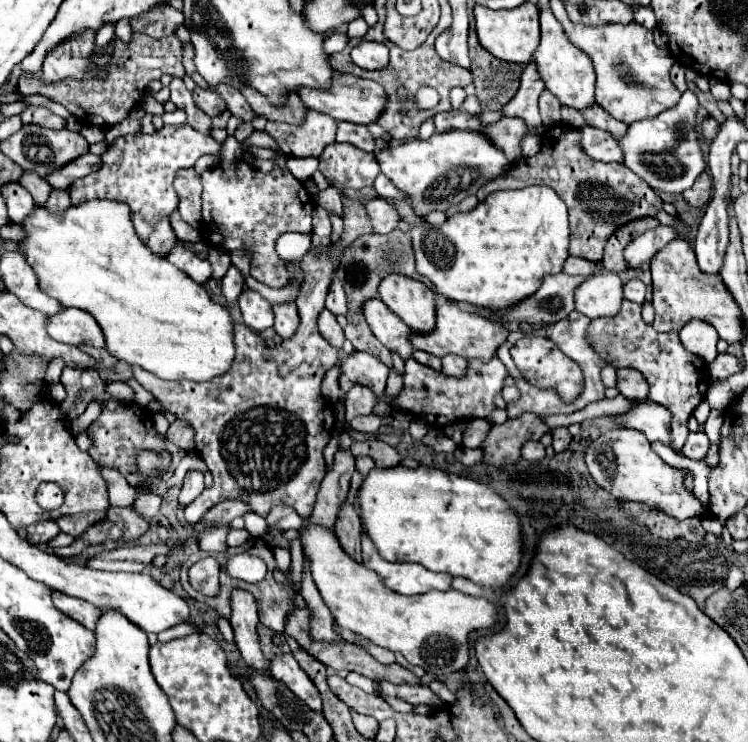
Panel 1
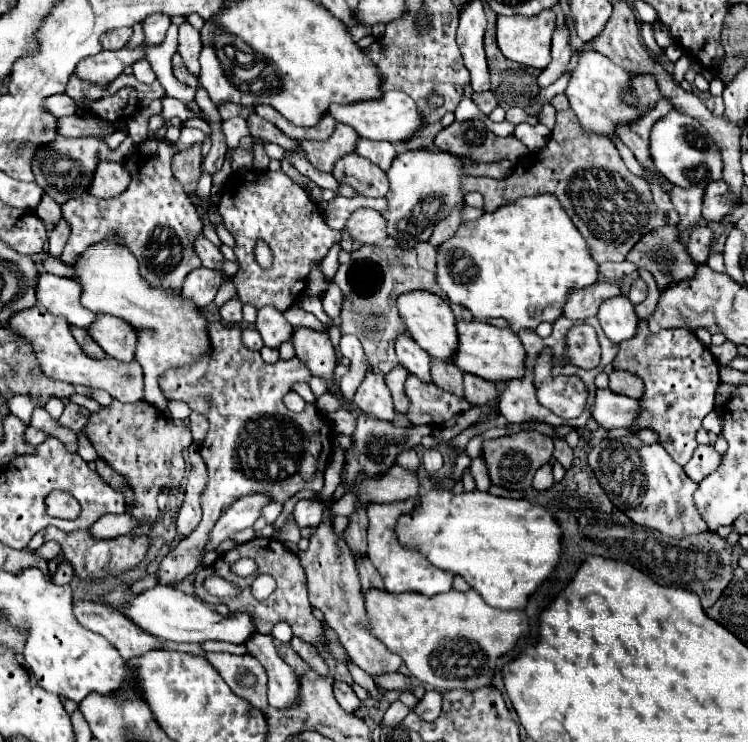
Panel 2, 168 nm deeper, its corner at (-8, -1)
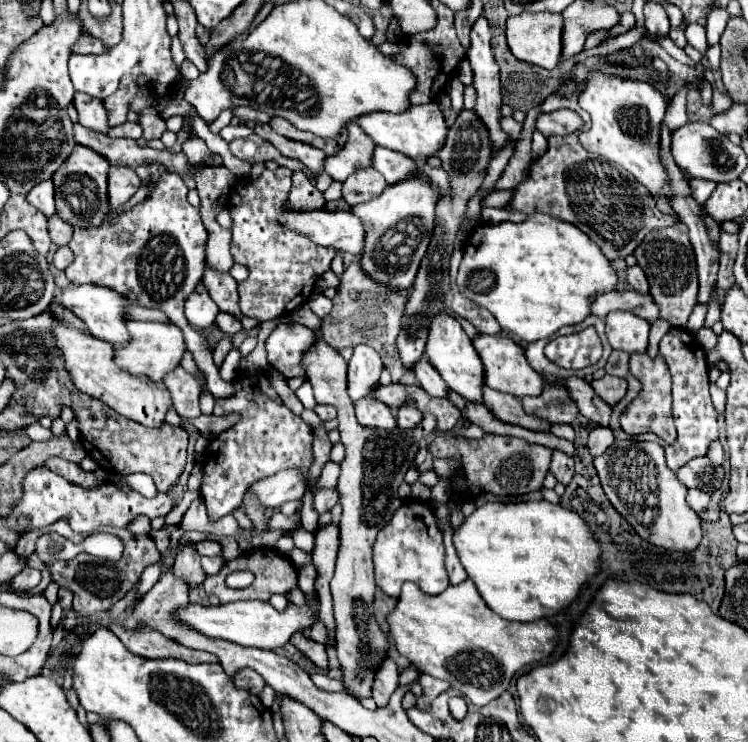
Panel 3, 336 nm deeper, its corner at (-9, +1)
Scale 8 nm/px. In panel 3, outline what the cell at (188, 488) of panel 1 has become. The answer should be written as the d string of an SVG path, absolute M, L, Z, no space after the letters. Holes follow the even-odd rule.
M184 544L184 548L176 554L176 562L174 562L174 572L184 578L190 586L202 584L204 582L204 570L200 566L200 554L196 550L196 544Z

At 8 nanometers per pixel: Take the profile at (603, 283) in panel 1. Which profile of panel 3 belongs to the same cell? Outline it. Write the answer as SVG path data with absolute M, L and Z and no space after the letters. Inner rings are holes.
M610 312L606 316L606 336L614 350L644 352L648 348L650 324L632 312Z

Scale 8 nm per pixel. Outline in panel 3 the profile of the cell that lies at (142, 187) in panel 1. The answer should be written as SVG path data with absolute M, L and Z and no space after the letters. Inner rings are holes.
M164 172L144 202L138 202L118 216L112 216L110 210L100 226L74 228L68 244L74 252L74 262L66 268L66 276L72 284L108 286L132 296L142 306L160 308L172 324L180 326L188 350L194 354L198 368L206 374L208 390L216 398L226 398L234 394L234 388L220 378L202 334L190 326L184 316L184 302L204 274L204 250L208 240L200 212L186 200L186 194L188 188L184 180L178 174Z

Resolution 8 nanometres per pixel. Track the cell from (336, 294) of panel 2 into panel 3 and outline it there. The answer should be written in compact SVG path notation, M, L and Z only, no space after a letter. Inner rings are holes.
M318 294L318 296L308 300L308 306L312 308L314 314L318 314L320 318L326 318L330 314L330 310L332 310L332 300L326 298L324 294Z

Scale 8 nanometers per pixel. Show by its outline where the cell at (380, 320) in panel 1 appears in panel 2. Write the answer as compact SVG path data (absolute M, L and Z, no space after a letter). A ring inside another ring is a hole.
M401 334L395 342L395 350L397 350L399 364L409 374L417 376L421 382L431 382L431 374L429 374L431 358L425 354L425 350L417 346L417 342L413 342L413 338L409 338L407 334Z

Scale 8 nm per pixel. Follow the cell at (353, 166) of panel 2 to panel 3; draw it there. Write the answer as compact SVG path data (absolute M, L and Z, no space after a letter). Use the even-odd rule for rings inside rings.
M360 168L360 172L354 172L354 176L348 176L342 184L342 198L348 204L360 204L370 202L386 188L384 176L374 168Z

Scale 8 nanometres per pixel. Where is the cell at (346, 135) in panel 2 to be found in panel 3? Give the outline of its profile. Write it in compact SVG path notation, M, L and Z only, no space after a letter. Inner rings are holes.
M350 122L346 144L334 156L326 156L324 172L328 172L334 180L344 182L358 168L370 166L374 146L376 144L364 134L364 130L356 122Z

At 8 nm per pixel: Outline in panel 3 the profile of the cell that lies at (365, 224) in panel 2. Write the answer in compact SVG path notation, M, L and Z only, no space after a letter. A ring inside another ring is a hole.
M288 212L280 216L280 224L310 236L316 244L332 246L342 252L352 252L356 256L362 254L366 230L362 228L362 220L358 220L358 216L354 216L352 212Z

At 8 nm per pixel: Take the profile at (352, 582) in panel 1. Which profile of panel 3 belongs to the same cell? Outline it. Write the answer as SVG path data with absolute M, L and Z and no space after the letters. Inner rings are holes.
M472 580L448 586L442 594L424 594L414 582L402 586L396 608L388 614L390 638L396 650L414 664L420 674L450 682L474 706L484 706L498 698L512 676L526 664L546 658L556 642L556 630L548 620L510 622L492 612L478 594Z

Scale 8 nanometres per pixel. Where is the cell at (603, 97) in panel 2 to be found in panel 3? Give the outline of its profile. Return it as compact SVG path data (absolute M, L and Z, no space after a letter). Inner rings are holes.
M600 70L588 74L582 92L578 94L578 104L592 118L590 130L580 132L580 144L594 154L608 158L610 162L626 168L638 182L642 182L652 196L660 194L670 198L666 172L658 158L658 136L660 122L666 114L666 104L662 94L640 80L610 76Z

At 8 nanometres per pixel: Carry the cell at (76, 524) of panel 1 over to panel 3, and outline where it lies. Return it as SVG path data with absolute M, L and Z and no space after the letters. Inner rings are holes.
M138 516L138 520L132 520L132 524L126 526L126 530L132 534L148 534L150 532L150 518Z

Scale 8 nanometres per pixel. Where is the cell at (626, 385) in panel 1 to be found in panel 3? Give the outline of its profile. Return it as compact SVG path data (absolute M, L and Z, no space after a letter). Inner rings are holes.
M606 374L606 376L600 378L600 380L592 380L592 388L594 388L596 394L598 394L600 398L604 398L608 404L620 402L620 400L626 396L626 392L628 392L626 380L616 378L616 376L610 376L610 374Z

